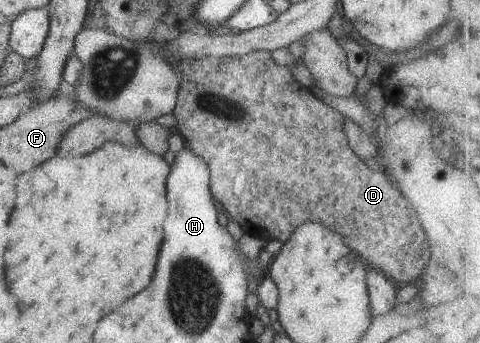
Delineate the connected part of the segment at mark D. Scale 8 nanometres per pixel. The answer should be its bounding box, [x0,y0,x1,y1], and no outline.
[173,50,429,286]

